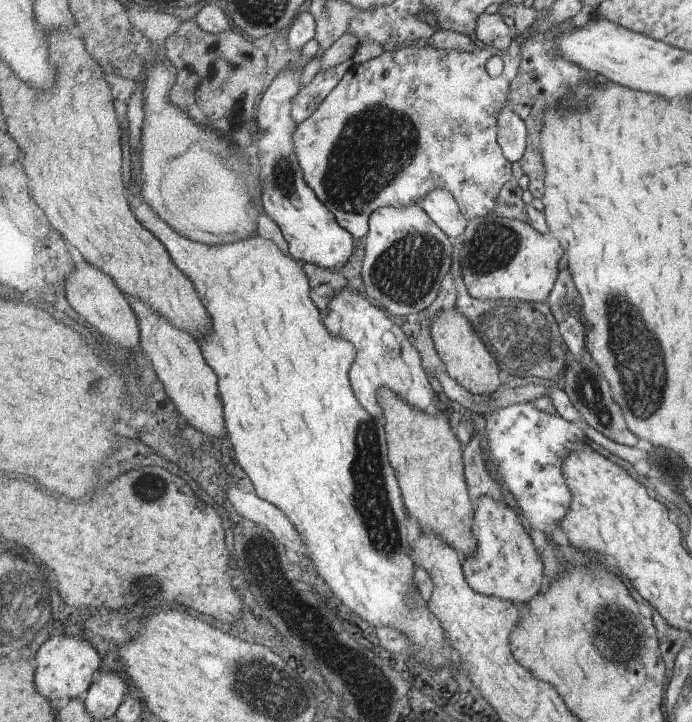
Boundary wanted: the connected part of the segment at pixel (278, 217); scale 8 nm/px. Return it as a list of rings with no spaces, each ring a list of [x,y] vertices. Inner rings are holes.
[[[287,66],[275,76],[269,88],[264,91],[259,102],[257,124],[259,124],[258,157],[262,201],[264,210],[279,225],[284,237],[284,249],[295,259],[303,263],[313,263],[321,268],[340,270],[349,262],[355,252],[357,239],[343,228],[336,216],[317,196],[305,178],[293,136],[297,124],[291,119],[291,100],[301,86],[300,69]]]

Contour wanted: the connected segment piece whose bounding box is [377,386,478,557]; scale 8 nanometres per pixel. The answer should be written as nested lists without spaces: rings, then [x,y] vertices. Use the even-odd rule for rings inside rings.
[[[383,386],[377,392],[380,411],[386,422],[386,434],[389,436],[390,458],[393,460],[393,468],[397,468],[397,478],[401,480],[401,490],[403,490],[404,503],[409,510],[408,514],[417,519],[421,530],[425,530],[427,534],[441,536],[462,557],[476,554],[478,541],[473,532],[476,509],[465,478],[465,446],[455,435],[455,418],[448,412],[436,411],[435,408],[433,411],[421,410],[411,402],[405,402],[389,386]]]

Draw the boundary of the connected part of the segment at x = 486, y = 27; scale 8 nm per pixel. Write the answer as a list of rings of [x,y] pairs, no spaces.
[[[500,12],[481,14],[477,20],[475,34],[487,47],[495,47],[499,52],[511,46],[515,35],[514,29],[505,24]]]

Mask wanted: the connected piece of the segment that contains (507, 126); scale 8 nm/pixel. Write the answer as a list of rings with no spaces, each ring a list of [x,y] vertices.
[[[506,105],[499,116],[498,140],[509,161],[520,162],[527,152],[528,130],[517,107]]]

